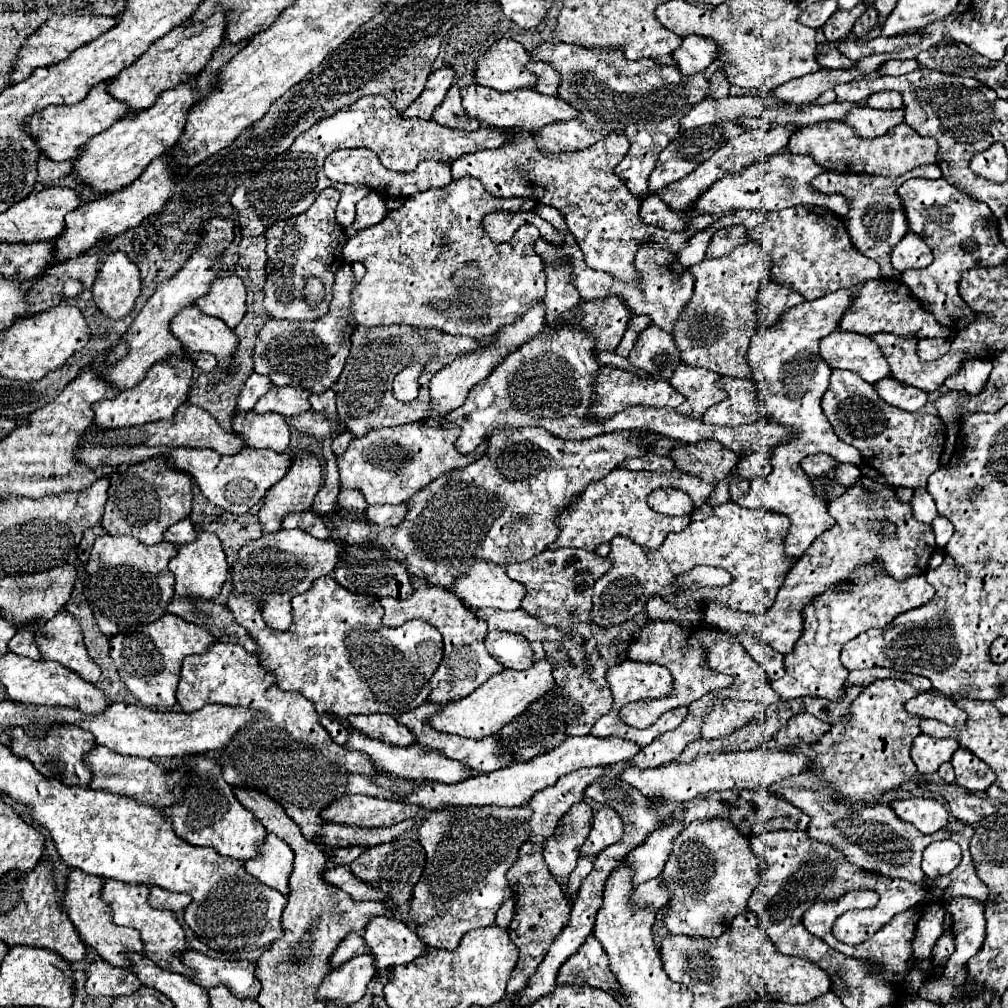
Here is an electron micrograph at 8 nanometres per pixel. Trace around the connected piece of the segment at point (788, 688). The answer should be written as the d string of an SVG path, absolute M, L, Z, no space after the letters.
M860 567L860 571L852 575L852 583L848 583L848 587L824 591L824 595L818 595L804 607L804 631L796 641L794 651L784 657L788 673L778 681L778 695L788 701L804 695L840 701L846 695L844 683L848 677L848 669L840 663L840 651L844 643L868 629L886 627L896 615L922 607L932 597L934 587L926 581L926 575L914 575L912 579L896 581L884 571L878 573L874 567Z

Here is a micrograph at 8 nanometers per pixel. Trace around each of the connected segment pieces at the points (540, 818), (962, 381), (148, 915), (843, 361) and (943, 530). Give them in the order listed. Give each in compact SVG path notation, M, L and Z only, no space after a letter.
M590 767L572 771L558 779L554 787L548 787L544 791L538 791L530 799L532 807L532 819L528 823L532 843L544 843L548 835L556 829L556 823L560 823L562 815L574 805L580 803L584 797L584 789L600 775L606 775L610 767Z
M968 359L964 367L952 375L944 385L950 391L962 391L966 395L978 395L984 391L984 383L992 371L992 363L986 359Z
M106 879L102 885L102 897L110 903L112 913L114 913L114 923L118 925L128 925L132 929L138 929L142 935L142 943L144 949L142 953L152 959L158 967L172 971L172 973L180 973L184 977L194 977L194 971L190 971L188 967L182 965L178 953L186 949L186 939L184 939L184 931L176 919L176 915L172 911L160 911L160 909L152 909L148 905L148 893L150 889L146 885L128 885L128 883L120 883L114 879Z
M834 331L820 341L820 355L832 369L846 369L858 373L868 383L878 383L890 377L890 365L870 337L856 333Z
M936 517L934 521L932 521L932 527L934 527L934 531L936 531L936 545L938 547L946 547L948 545L948 539L952 537L952 523L948 521L948 519L944 519L944 517Z

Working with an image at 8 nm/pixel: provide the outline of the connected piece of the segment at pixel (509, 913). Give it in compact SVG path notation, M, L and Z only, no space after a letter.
M512 897L512 899L508 899L508 901L498 909L498 913L496 913L496 925L502 927L502 929L508 929L514 913L516 913L516 899Z

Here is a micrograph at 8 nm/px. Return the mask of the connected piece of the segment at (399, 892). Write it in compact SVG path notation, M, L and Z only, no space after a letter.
M398 837L390 843L370 847L366 853L362 853L358 859L354 859L350 863L350 871L360 881L386 891L388 895L386 895L384 903L388 903L388 907L402 907L404 903L408 903L412 899L412 889L422 875L424 861L426 861L426 853L418 841L414 841L410 837Z

